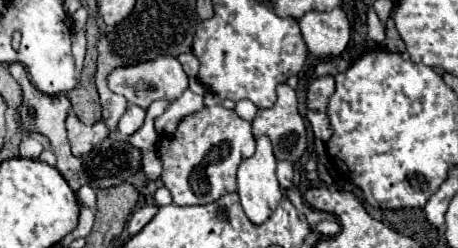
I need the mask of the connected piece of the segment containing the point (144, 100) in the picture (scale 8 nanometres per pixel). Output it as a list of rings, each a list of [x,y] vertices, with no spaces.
[[[158,55],[158,59],[152,59],[152,61],[142,61],[142,63],[136,63],[136,65],[116,67],[108,75],[108,87],[114,93],[124,95],[130,105],[138,105],[142,109],[148,109],[148,105],[156,99],[174,101],[176,97],[180,97],[182,91],[188,87],[188,75],[184,73],[184,69],[182,69],[182,65],[176,57]]]

